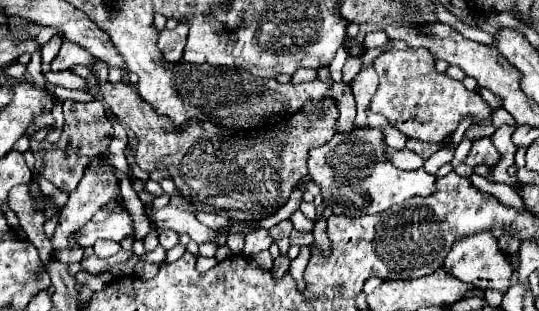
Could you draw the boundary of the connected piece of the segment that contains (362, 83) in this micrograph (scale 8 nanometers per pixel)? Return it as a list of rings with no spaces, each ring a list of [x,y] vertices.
[[[369,65],[367,69],[361,69],[353,81],[351,81],[351,89],[357,101],[357,117],[355,117],[355,125],[357,127],[367,127],[367,115],[365,109],[369,107],[371,97],[377,91],[377,73],[375,69]]]

